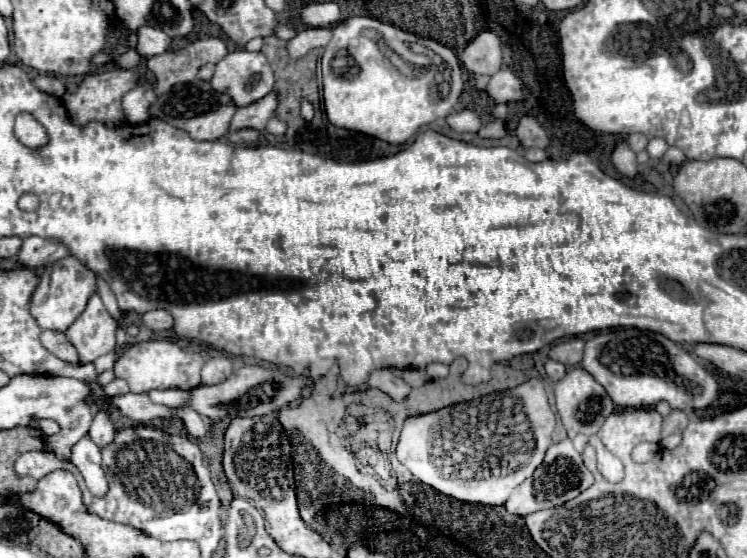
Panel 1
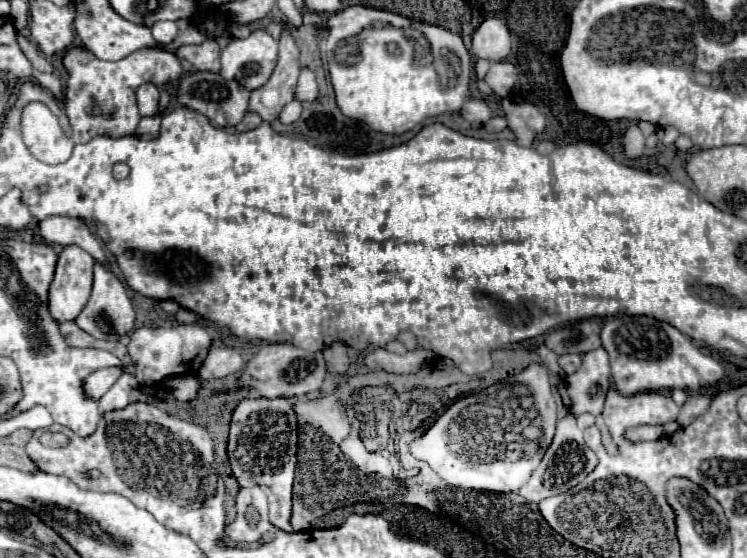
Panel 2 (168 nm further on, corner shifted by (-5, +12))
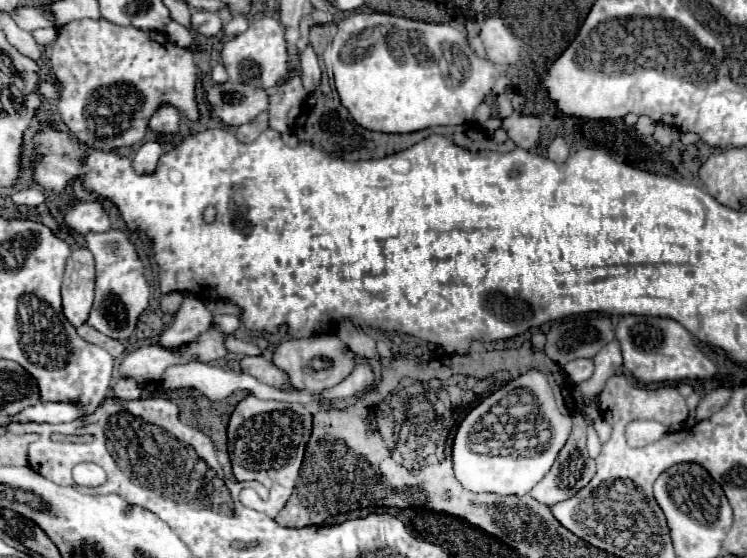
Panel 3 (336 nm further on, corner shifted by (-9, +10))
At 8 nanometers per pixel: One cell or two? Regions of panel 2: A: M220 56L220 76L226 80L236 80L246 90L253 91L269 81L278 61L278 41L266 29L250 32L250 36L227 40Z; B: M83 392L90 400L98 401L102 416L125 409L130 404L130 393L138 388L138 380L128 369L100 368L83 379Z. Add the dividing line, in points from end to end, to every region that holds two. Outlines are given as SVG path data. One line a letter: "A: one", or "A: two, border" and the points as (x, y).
A: one
B: two, border (125, 369), (111, 385), (98, 401)

